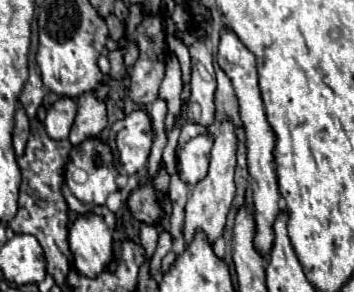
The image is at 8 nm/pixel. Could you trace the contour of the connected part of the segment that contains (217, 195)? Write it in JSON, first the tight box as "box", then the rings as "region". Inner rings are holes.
{"box":[183,120,237,244],"region":[[[225,120],[225,122],[221,122],[219,136],[215,138],[215,144],[213,144],[213,150],[211,150],[209,174],[193,186],[193,192],[191,192],[187,208],[185,208],[183,232],[185,232],[185,242],[187,244],[193,240],[197,230],[203,230],[207,234],[209,242],[217,240],[223,234],[225,218],[227,218],[227,212],[229,212],[231,202],[235,198],[235,182],[233,182],[233,172],[235,172],[235,166],[237,166],[235,154],[237,154],[237,132],[235,132],[233,122]]]}

